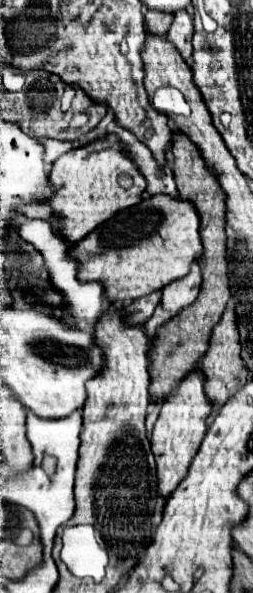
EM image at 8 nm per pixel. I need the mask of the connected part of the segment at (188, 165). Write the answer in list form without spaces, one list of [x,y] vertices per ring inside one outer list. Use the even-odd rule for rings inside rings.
[[[177,134],[173,138],[173,172],[175,182],[179,190],[179,198],[187,200],[195,206],[195,212],[199,214],[201,226],[201,242],[203,242],[203,254],[199,258],[201,270],[203,270],[203,284],[197,300],[183,308],[175,318],[167,320],[155,334],[155,340],[149,348],[149,374],[151,374],[151,386],[149,394],[153,400],[165,400],[171,390],[197,366],[197,362],[203,358],[209,346],[209,336],[213,326],[219,322],[227,300],[231,298],[229,292],[229,278],[227,278],[227,258],[225,258],[225,194],[215,178],[213,172],[207,170],[205,160],[201,158],[195,144],[185,134]]]

